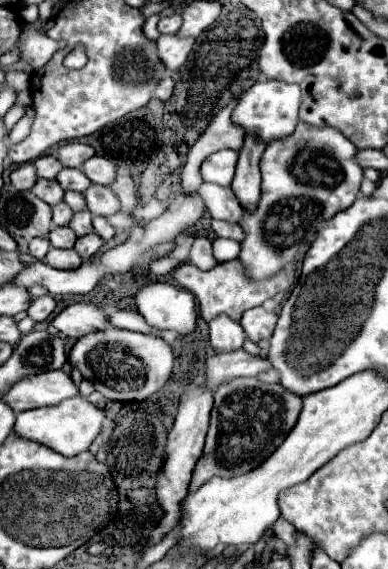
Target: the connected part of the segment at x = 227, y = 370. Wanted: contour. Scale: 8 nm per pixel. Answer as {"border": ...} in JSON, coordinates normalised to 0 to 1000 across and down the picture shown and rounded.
{"border":[[[626,612],[606,619],[554,622],[534,629],[528,654],[534,654],[534,678],[554,685],[590,664],[611,661],[668,661],[673,654],[688,654],[698,647],[698,636],[688,626],[652,626],[637,622]]]}

